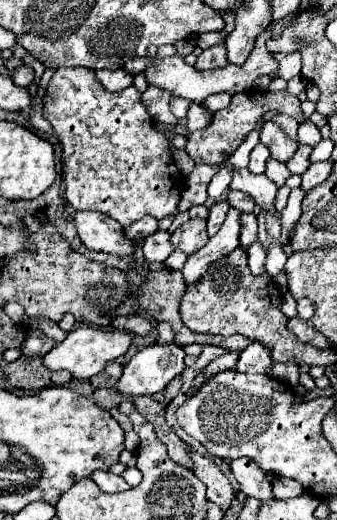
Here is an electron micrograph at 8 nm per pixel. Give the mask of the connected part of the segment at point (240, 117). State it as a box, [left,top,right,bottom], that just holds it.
[187,90,305,166]

